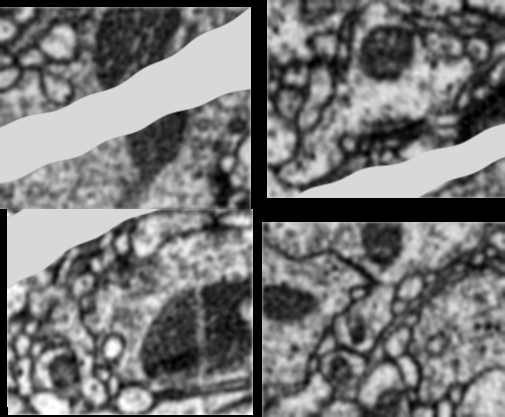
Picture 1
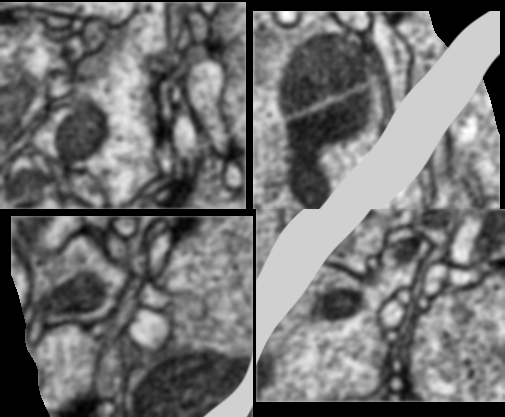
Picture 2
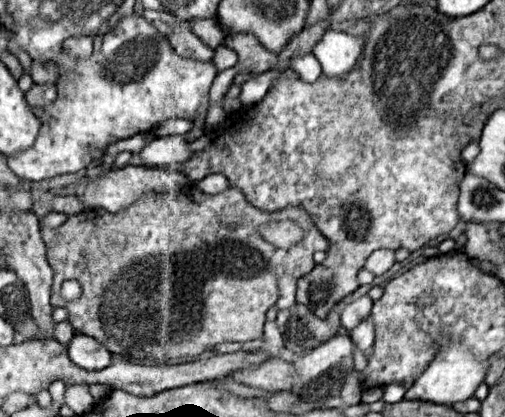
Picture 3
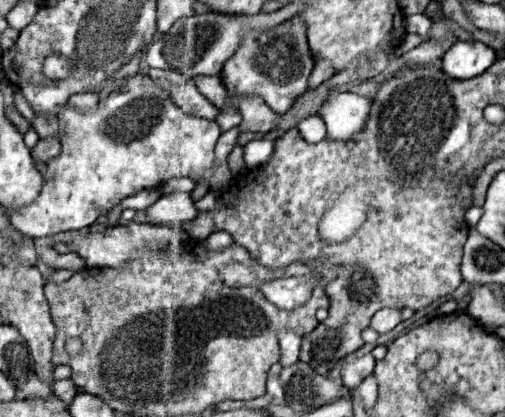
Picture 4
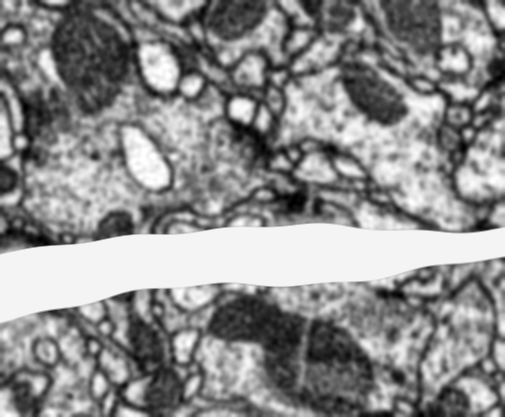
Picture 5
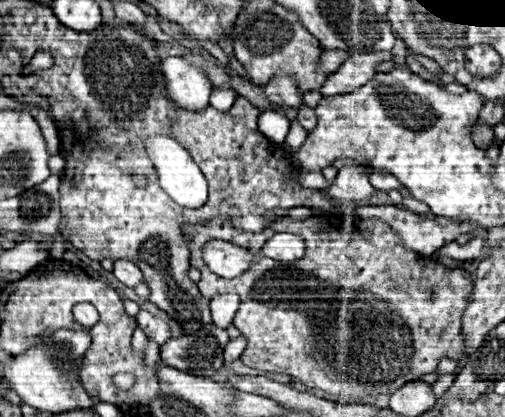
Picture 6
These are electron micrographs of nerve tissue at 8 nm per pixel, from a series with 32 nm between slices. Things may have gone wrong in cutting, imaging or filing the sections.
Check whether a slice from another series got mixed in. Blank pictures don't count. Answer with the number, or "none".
none

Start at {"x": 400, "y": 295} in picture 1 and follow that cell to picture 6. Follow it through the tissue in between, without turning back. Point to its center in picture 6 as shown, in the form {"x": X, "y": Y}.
{"x": 127, "y": 273}

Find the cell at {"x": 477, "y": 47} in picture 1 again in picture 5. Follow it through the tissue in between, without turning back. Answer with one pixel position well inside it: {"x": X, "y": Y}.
{"x": 278, "y": 78}

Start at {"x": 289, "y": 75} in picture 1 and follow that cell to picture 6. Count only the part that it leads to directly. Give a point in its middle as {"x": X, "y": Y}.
{"x": 493, "y": 112}

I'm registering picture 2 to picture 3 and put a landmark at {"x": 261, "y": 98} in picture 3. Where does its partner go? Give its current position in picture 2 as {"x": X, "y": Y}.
{"x": 173, "y": 246}

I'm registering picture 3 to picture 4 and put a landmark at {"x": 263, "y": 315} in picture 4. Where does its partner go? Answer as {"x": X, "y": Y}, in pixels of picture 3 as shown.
{"x": 260, "y": 256}

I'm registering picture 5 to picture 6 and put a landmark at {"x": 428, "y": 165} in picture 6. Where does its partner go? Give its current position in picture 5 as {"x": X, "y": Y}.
{"x": 393, "y": 158}

